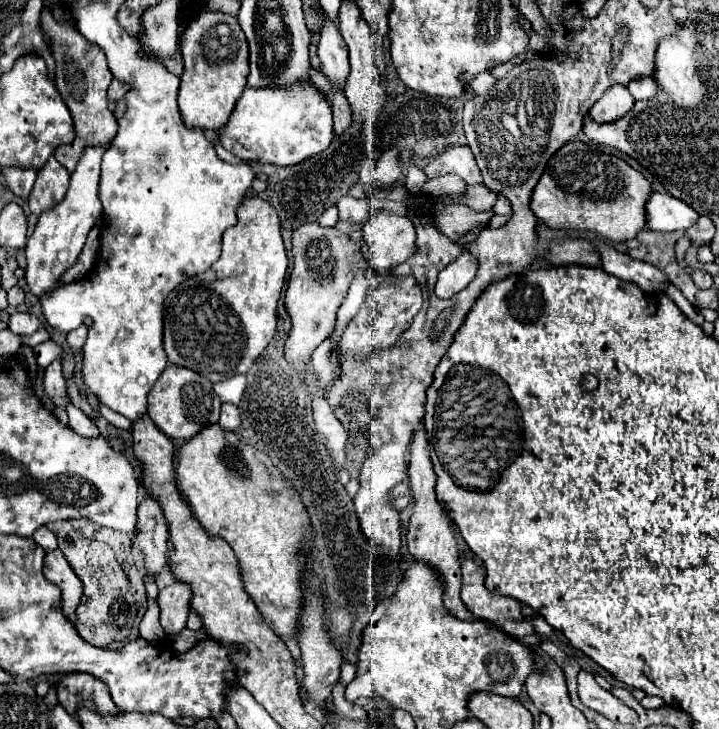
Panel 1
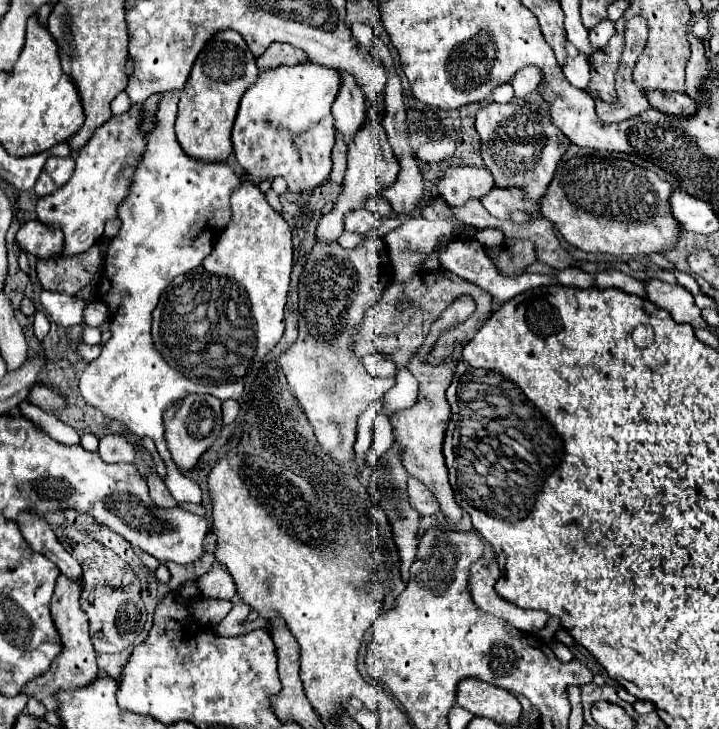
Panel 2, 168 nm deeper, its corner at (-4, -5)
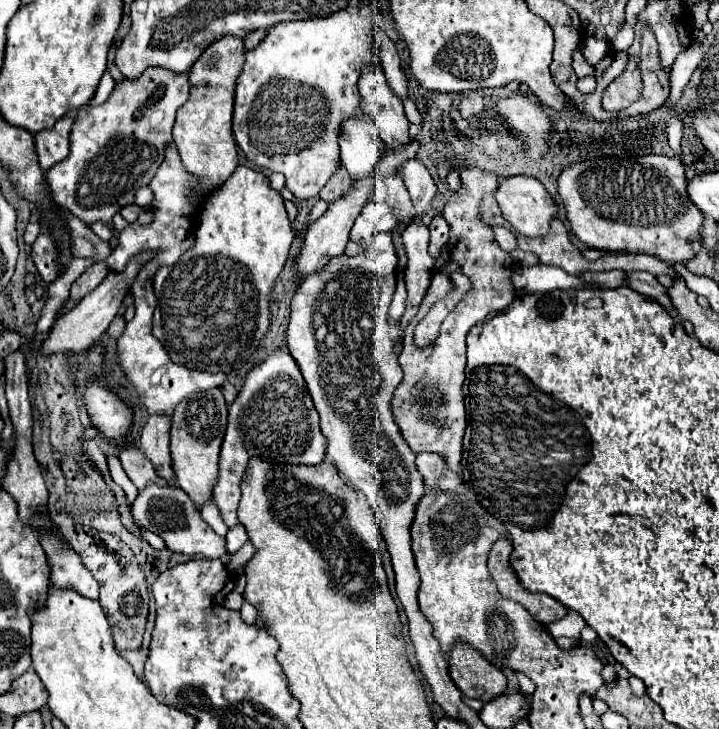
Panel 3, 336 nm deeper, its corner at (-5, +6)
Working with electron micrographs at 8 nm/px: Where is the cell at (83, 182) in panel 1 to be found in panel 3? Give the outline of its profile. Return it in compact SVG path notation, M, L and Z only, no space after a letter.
M149 66L143 76L129 80L123 78L115 82L111 96L99 106L81 106L75 114L75 124L71 128L71 154L55 164L47 172L47 184L53 192L53 200L67 208L73 216L83 220L85 224L93 224L97 220L111 226L111 218L123 206L135 202L135 192L141 186L147 186L155 176L157 168L163 162L165 148L173 142L171 130L175 124L175 112L189 98L189 74L187 72L171 72L161 66Z

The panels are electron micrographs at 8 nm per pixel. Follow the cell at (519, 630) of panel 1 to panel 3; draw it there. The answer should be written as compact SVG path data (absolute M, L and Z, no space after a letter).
M569 610L563 620L557 620L557 622L553 622L553 624L549 624L547 630L551 632L553 638L565 636L565 638L573 638L573 640L581 642L581 630L583 630L585 626L587 626L587 622L585 622L577 612Z

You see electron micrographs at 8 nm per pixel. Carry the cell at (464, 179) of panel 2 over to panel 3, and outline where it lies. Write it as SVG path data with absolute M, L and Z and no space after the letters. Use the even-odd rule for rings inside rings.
M463 168L459 170L463 188L455 192L445 210L443 218L449 222L449 242L443 248L441 258L435 262L433 282L429 292L417 312L417 316L409 322L405 330L405 344L399 356L399 364L403 368L403 380L393 396L393 414L399 424L403 438L409 448L417 452L439 452L447 458L451 470L459 470L459 460L463 456L463 434L467 428L467 410L465 410L465 394L461 384L465 382L465 336L477 324L483 322L491 312L501 312L515 298L517 290L511 282L511 274L515 270L513 258L509 252L501 250L495 242L493 228L481 220L481 198L485 194L493 194L499 188L499 180L495 174L485 172L481 168ZM461 270L471 280L471 290L461 298L461 302L451 310L451 314L443 320L439 336L427 348L413 346L413 330L421 320L421 314L427 314L427 300L439 298L439 280L449 272Z

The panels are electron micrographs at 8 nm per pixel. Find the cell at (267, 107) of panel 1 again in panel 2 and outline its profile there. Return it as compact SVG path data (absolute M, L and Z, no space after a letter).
M312 61L300 65L300 67L286 67L280 65L276 69L260 73L258 81L248 87L240 101L238 117L234 121L232 129L232 145L236 161L242 165L242 169L254 177L272 179L276 175L282 175L288 183L288 189L292 191L312 191L322 181L328 179L332 171L332 145L334 145L334 117L332 117L332 103L336 99L340 87L338 73L330 67L316 65Z

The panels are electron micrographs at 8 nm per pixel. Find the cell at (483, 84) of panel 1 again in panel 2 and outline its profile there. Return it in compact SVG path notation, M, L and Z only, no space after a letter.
M510 83L498 85L492 93L490 93L490 101L498 101L498 103L508 103L514 97L514 89Z

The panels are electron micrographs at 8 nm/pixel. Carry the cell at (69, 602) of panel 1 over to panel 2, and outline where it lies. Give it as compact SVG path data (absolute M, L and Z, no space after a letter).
M62 573L58 575L50 611L52 611L52 621L62 637L64 649L62 649L62 655L58 655L58 659L54 659L54 663L50 665L50 669L44 675L40 675L38 679L34 679L34 683L28 683L24 687L24 693L28 697L36 697L38 701L42 701L48 711L58 711L58 699L56 699L58 691L88 687L90 683L94 683L94 679L100 677L100 669L96 665L96 651L94 651L94 647L90 643L90 635L88 635L88 615L80 607L80 595L82 595L80 591L82 591L82 583L78 579L70 579Z

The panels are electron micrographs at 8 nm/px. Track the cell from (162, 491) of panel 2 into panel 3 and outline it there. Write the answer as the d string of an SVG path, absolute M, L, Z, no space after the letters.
M153 414L149 416L147 424L141 430L139 448L151 460L157 474L165 480L173 480L171 468L171 452L169 452L169 430L171 430L171 416L167 414Z

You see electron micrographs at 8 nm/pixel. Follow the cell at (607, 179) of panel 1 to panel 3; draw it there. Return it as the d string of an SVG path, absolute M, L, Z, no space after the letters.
M637 156L571 164L559 176L559 194L575 236L603 252L649 254L675 266L687 264L703 244L703 212L687 194L685 166L679 158Z

